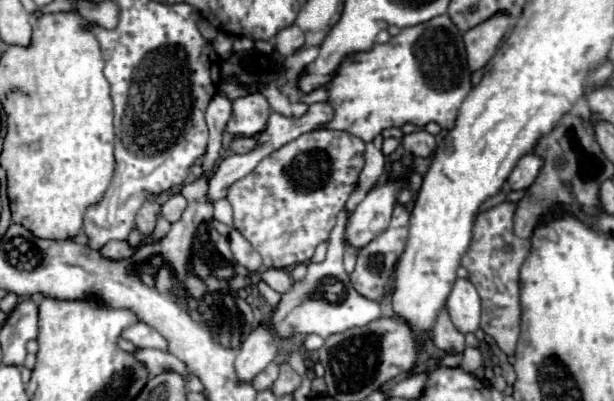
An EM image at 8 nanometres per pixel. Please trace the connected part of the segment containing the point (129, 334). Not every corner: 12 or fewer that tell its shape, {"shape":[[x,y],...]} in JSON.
{"shape":[[146,323],[124,329],[122,339],[136,347],[166,351],[166,339]]}

